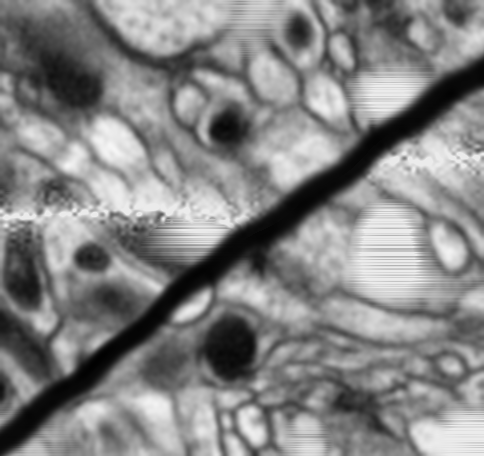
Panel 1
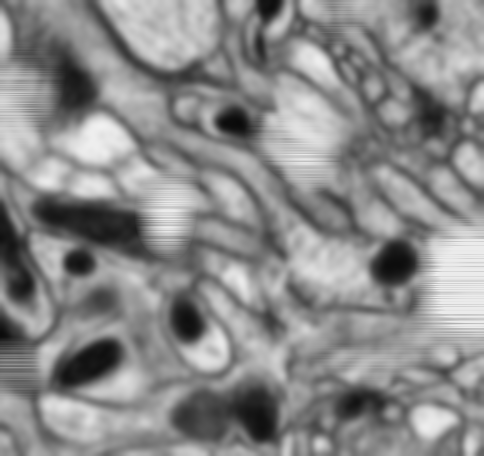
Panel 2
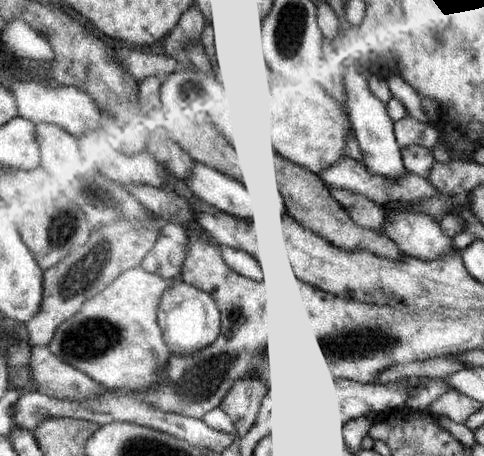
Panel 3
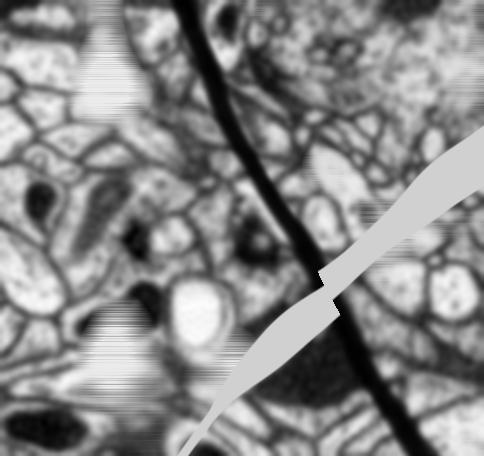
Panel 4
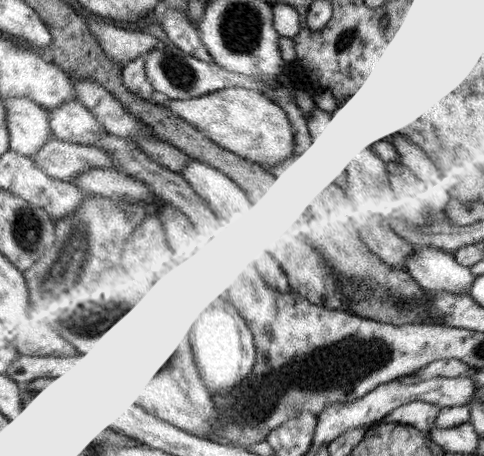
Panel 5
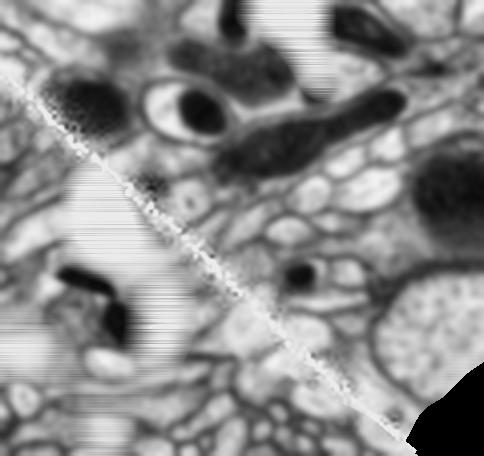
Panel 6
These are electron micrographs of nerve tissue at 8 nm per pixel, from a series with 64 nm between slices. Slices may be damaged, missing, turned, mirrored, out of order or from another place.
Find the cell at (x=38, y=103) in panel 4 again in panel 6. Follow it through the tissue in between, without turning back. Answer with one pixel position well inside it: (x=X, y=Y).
(x=341, y=165)

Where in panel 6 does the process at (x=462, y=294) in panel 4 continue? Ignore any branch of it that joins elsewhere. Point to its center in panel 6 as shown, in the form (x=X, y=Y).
(x=109, y=363)

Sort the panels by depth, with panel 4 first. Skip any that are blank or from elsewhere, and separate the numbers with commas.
4, 5, 3, 2, 1, 6

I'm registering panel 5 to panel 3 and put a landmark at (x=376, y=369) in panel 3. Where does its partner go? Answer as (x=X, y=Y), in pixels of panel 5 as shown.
(x=359, y=388)

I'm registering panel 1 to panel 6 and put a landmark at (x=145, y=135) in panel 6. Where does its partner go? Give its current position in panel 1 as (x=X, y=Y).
(x=223, y=294)

